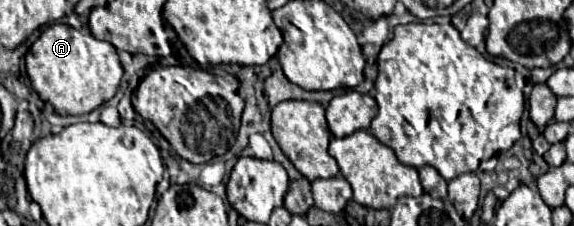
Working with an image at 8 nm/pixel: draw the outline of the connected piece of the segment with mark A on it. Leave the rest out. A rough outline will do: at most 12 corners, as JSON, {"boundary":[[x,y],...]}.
{"boundary":[[65,24],[25,60],[33,90],[61,116],[111,100],[113,44]]}

